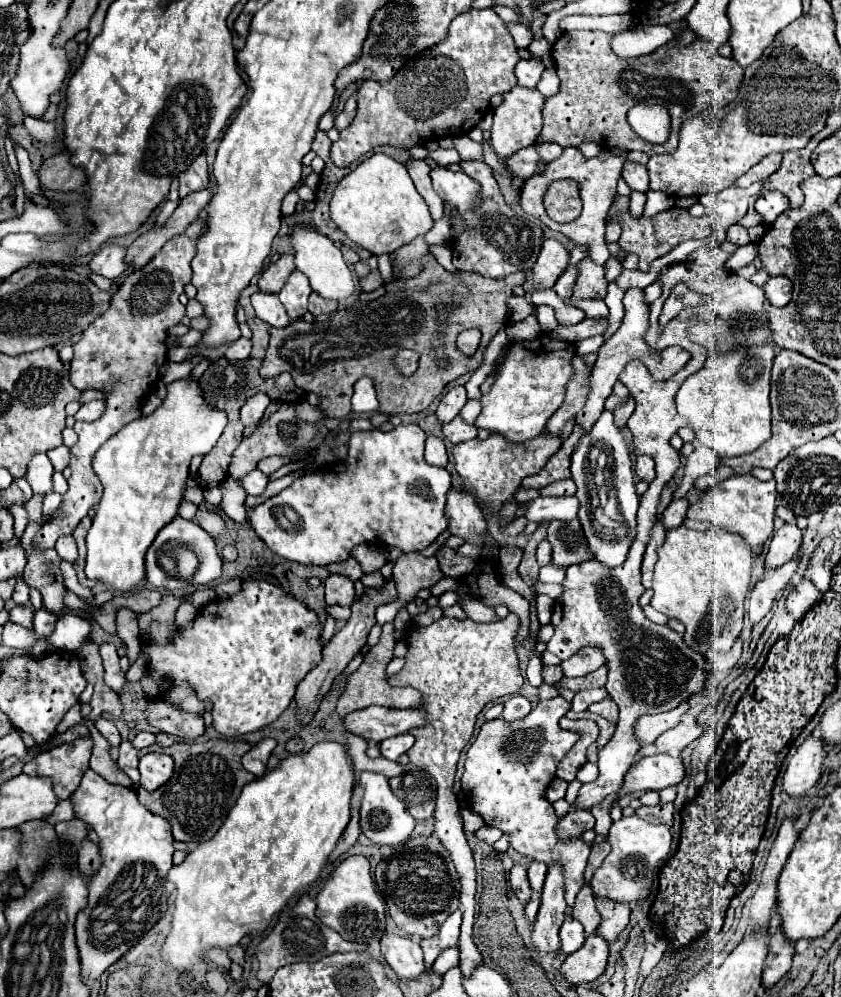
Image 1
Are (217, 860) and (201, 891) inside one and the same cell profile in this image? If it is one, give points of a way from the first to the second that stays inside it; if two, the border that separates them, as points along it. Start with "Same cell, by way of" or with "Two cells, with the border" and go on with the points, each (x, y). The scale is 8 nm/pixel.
Same cell, by way of (202, 872)

